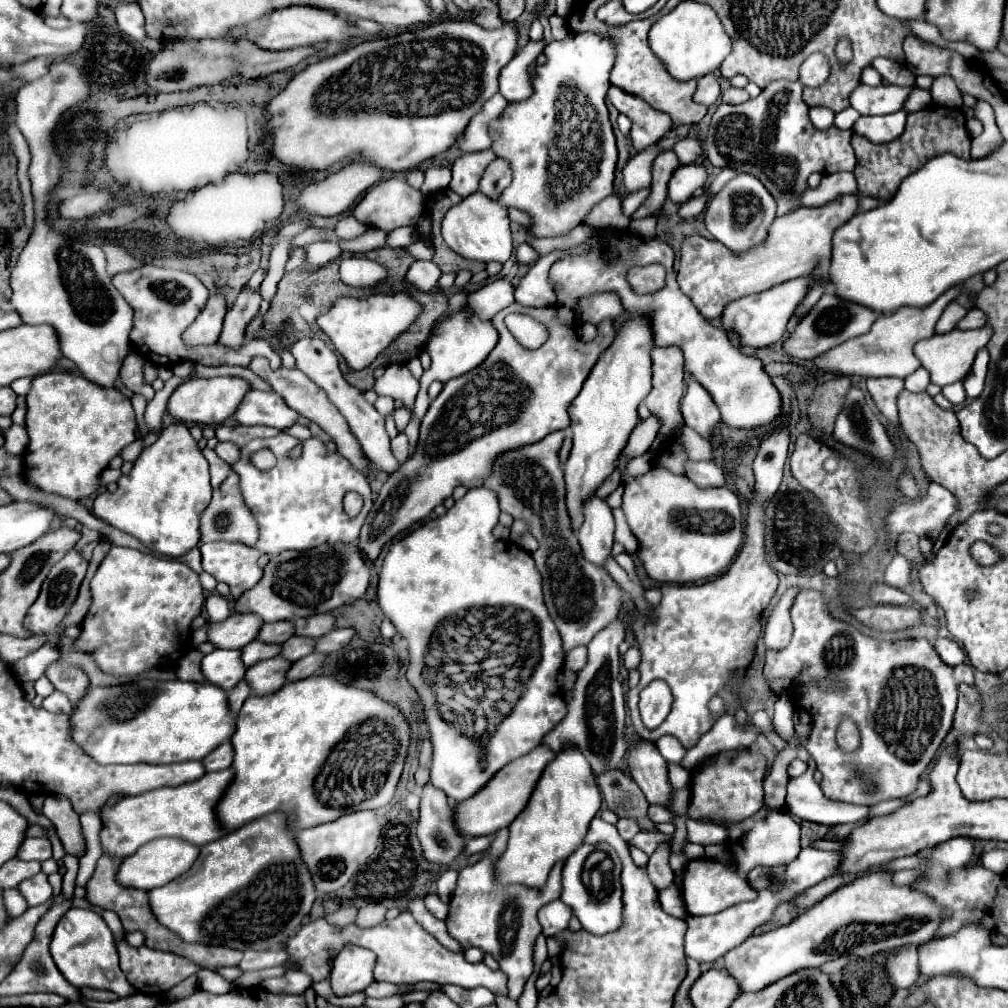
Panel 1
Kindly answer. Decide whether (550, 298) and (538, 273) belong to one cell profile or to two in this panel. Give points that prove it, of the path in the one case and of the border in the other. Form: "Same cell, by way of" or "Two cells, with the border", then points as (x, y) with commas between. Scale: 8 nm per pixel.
Same cell, by way of (540, 286)

